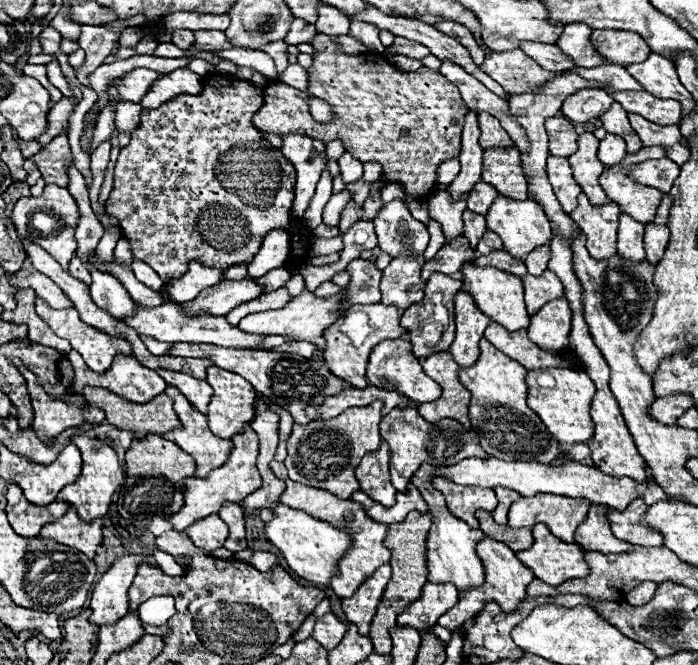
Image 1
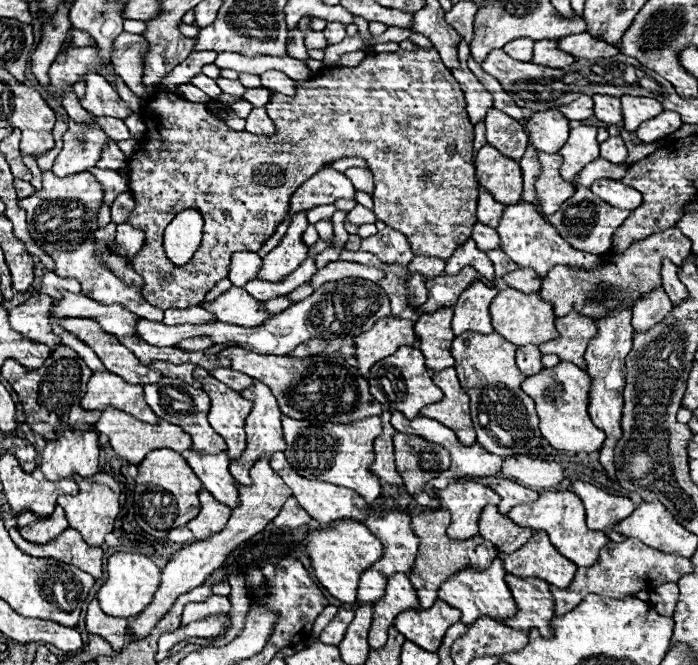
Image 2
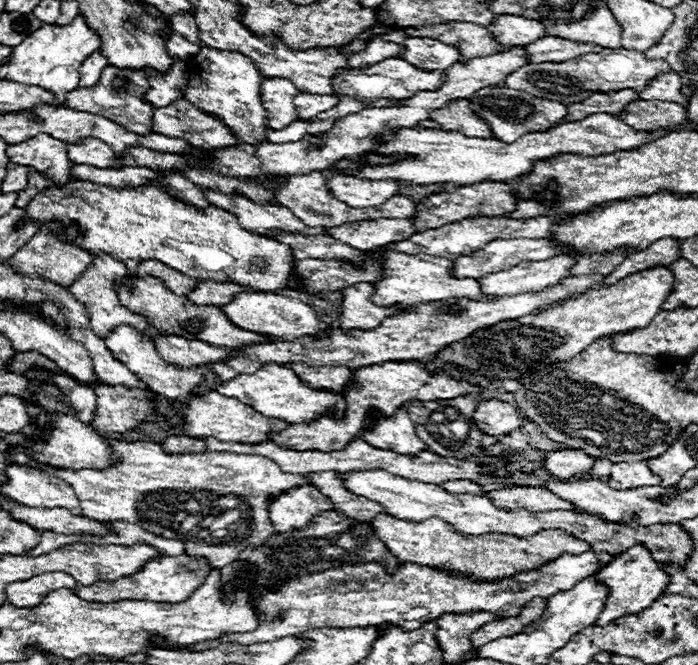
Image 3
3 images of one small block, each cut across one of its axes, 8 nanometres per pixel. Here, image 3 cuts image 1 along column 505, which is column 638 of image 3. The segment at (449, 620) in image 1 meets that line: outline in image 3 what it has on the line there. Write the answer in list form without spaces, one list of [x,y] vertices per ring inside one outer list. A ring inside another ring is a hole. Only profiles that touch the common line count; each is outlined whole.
[[[632,546],[626,552],[616,554],[614,560],[606,568],[602,568],[602,572],[598,574],[598,580],[610,586],[606,606],[596,622],[598,626],[606,626],[608,622],[612,622],[624,614],[640,612],[642,608],[650,606],[664,592],[664,588],[670,582],[670,576],[662,568],[658,568],[658,562],[652,558],[652,554],[646,546]]]

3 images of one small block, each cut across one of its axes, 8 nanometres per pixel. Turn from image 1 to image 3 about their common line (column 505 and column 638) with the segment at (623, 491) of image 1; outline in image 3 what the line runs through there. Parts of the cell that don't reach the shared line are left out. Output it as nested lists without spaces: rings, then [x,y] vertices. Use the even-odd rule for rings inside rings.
[[[646,460],[612,464],[612,474],[610,474],[608,486],[614,490],[630,490],[630,488],[654,486],[654,484],[660,484],[660,478],[650,472]]]

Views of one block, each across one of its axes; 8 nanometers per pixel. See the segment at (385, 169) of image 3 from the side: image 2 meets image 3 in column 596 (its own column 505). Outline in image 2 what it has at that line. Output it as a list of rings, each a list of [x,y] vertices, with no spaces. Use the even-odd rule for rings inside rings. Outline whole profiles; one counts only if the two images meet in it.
[[[490,108],[484,118],[484,124],[486,124],[486,140],[490,146],[498,148],[504,156],[514,160],[520,160],[524,156],[528,136],[524,128],[518,122],[514,122],[514,118],[502,114],[500,110]]]

